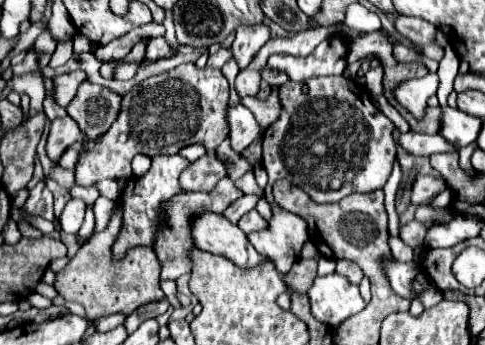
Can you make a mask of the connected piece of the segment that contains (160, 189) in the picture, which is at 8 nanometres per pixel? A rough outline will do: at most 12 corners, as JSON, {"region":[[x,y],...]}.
{"region":[[180,154],[152,158],[128,180],[114,256],[154,244],[158,204],[182,192]]}

